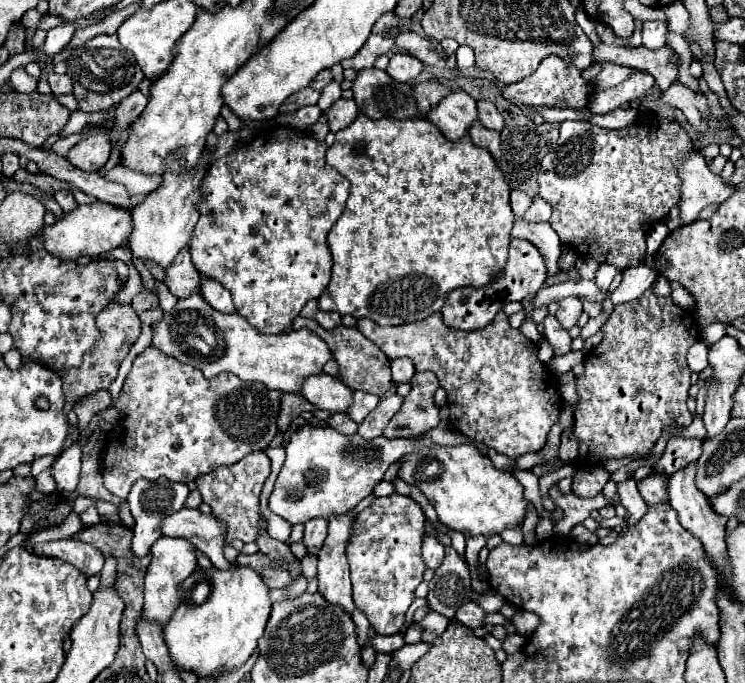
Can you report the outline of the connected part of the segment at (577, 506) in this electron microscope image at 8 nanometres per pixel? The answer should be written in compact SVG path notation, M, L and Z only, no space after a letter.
M557 483L549 489L549 497L553 499L553 503L557 507L563 509L563 519L557 521L554 526L554 532L567 536L571 527L583 523L593 509L601 509L605 505L609 505L609 501L599 495L599 497L591 497L591 499L583 499L583 497L577 497L573 493L561 493Z

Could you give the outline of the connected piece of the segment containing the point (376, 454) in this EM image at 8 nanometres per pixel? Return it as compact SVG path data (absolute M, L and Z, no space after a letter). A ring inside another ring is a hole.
M443 419L435 429L413 439L385 439L375 437L371 441L361 435L341 435L331 427L303 425L293 435L287 449L287 459L275 481L275 489L269 497L269 507L275 515L283 517L291 525L305 525L315 517L331 517L351 511L361 499L373 493L375 485L383 481L383 473L399 461L405 453L417 451L423 445L459 445L469 439L451 429L449 421ZM347 445L363 445L363 461L359 449L349 449Z

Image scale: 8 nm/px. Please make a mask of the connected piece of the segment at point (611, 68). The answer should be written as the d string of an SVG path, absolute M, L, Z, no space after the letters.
M603 61L601 65L603 65L603 71L601 71L601 73L595 77L595 81L593 81L593 89L595 89L595 91L615 87L615 85L627 81L627 77L637 71L637 69L633 69L633 67L621 67L621 65L607 63L607 61Z

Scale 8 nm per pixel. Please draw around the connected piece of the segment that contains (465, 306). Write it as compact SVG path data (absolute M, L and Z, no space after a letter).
M511 239L509 261L507 261L505 269L487 287L455 289L453 293L449 293L449 297L445 299L445 305L441 307L443 321L445 321L445 325L449 325L453 329L461 329L461 331L481 329L489 321L493 321L493 317L497 315L497 311L503 309L505 303L521 301L523 297L537 293L543 287L545 279L547 279L547 269L545 269L545 261L543 261L541 253L537 251L537 247L533 247L525 239Z

